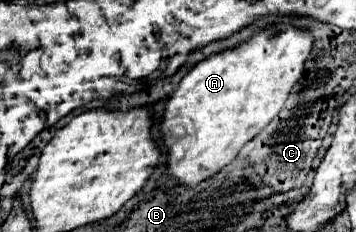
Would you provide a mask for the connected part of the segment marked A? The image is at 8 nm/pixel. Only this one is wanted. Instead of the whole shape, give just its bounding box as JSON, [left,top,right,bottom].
[162,25,314,185]

